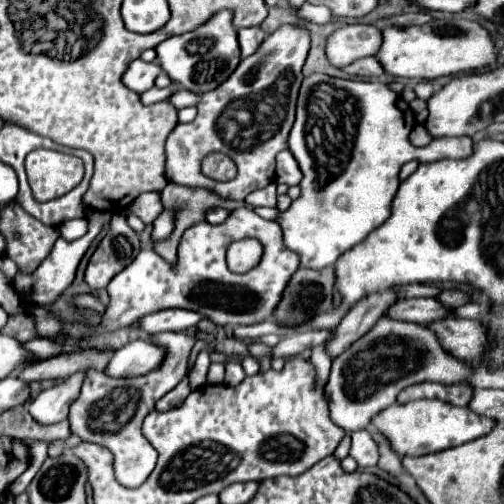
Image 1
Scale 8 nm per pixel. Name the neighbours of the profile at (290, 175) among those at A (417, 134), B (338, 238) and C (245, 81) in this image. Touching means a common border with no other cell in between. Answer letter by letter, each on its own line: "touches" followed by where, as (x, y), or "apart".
A: apart
B: touches (297, 164)
C: touches (276, 163)

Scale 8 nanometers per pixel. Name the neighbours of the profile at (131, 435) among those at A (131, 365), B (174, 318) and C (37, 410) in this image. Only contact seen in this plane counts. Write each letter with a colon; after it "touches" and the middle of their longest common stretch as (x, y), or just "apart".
A: touches (148, 372)
B: touches (175, 331)
C: touches (76, 396)

